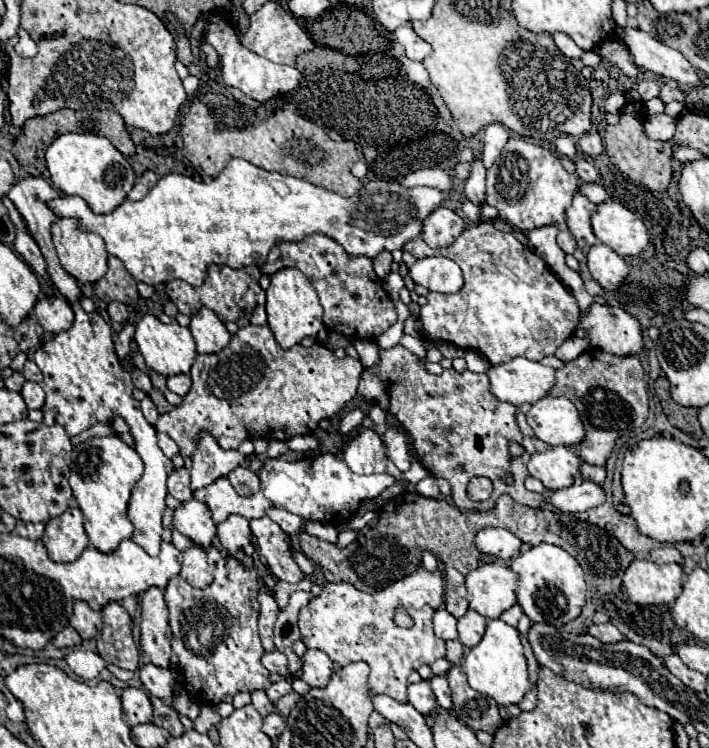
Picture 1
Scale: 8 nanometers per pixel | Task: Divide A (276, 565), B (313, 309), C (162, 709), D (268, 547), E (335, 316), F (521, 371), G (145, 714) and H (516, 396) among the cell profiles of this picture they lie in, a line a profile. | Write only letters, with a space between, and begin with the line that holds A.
A D
B
C
E
F H
G

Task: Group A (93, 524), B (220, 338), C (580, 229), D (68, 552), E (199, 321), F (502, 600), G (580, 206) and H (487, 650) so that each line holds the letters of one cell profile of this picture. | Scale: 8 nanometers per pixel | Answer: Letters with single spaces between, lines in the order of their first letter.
A
B E
C G
D
F
H

